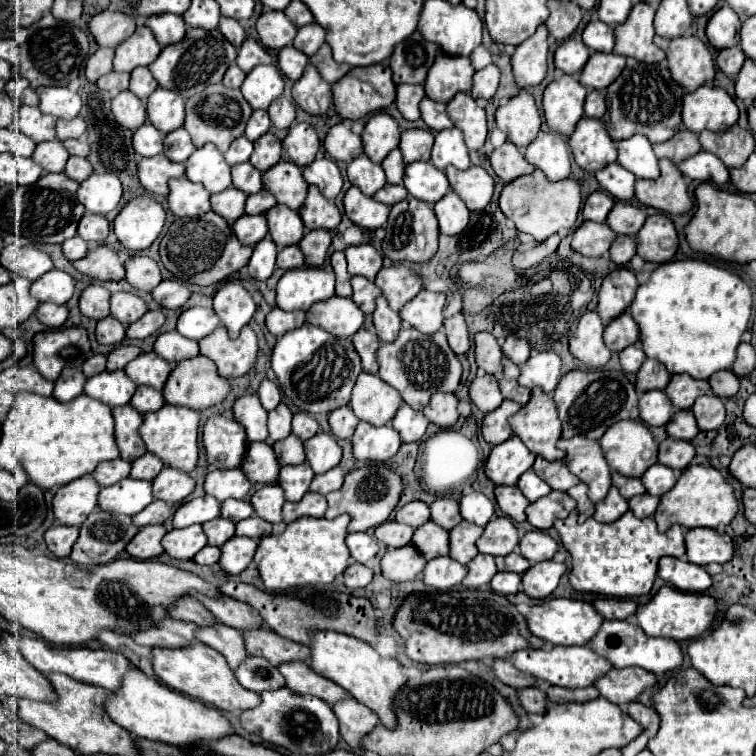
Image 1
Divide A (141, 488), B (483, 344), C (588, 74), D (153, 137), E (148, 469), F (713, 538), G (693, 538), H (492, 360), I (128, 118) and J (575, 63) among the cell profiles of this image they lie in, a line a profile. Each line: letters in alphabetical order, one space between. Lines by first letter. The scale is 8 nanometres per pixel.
A
B H
C
D
E
F G
I
J

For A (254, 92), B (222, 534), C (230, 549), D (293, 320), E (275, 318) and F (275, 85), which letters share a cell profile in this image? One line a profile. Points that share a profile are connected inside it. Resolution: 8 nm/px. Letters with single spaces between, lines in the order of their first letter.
A F
B
C
D E

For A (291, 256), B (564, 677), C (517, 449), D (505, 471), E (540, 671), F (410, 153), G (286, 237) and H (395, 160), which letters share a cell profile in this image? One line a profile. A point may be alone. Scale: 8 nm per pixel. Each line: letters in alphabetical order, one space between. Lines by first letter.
A
B E
C D
F
G
H

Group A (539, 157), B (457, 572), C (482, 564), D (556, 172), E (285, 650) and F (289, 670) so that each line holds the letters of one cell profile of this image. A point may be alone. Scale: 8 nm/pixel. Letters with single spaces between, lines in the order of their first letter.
A D
B
C
E
F

